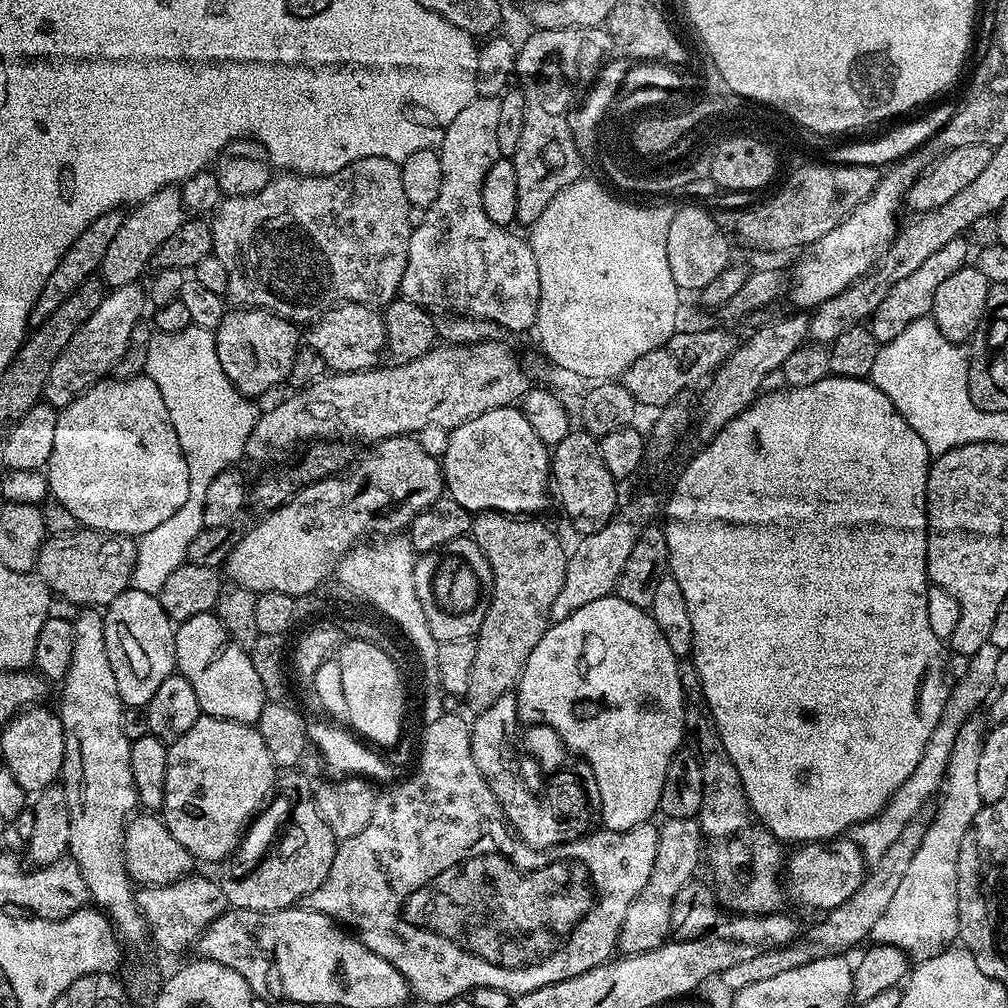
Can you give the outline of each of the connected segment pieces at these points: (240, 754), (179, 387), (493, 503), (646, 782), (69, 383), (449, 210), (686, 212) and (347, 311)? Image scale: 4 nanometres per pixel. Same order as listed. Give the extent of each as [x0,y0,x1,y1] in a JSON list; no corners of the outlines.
[[163,715,278,861],[131,326,258,596],[442,407,550,518],[514,595,685,832],[43,283,146,410],[399,96,540,333],[666,207,728,294],[306,304,386,372]]

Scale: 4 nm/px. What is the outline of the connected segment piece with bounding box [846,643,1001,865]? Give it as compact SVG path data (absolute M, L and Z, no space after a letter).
M993 644L982 646L973 656L967 657L964 673L960 676L960 681L951 685L946 710L942 710L942 718L938 726L934 726L934 734L926 742L926 750L922 750L922 758L916 766L914 772L897 789L894 789L890 797L883 803L883 807L876 815L858 821L852 828L848 829L847 839L853 840L854 843L862 850L865 861L869 865L876 864L880 858L894 846L898 834L906 830L906 826L911 820L917 819L921 815L920 811L924 808L924 803L939 791L941 784L944 782L944 775L950 762L950 754L954 748L954 742L960 733L960 727L971 719L972 712L980 703L993 695L996 679L994 678L994 669L998 667L998 658L1000 649Z

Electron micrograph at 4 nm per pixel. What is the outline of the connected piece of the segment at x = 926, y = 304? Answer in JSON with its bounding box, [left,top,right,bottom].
[870,236,970,345]

